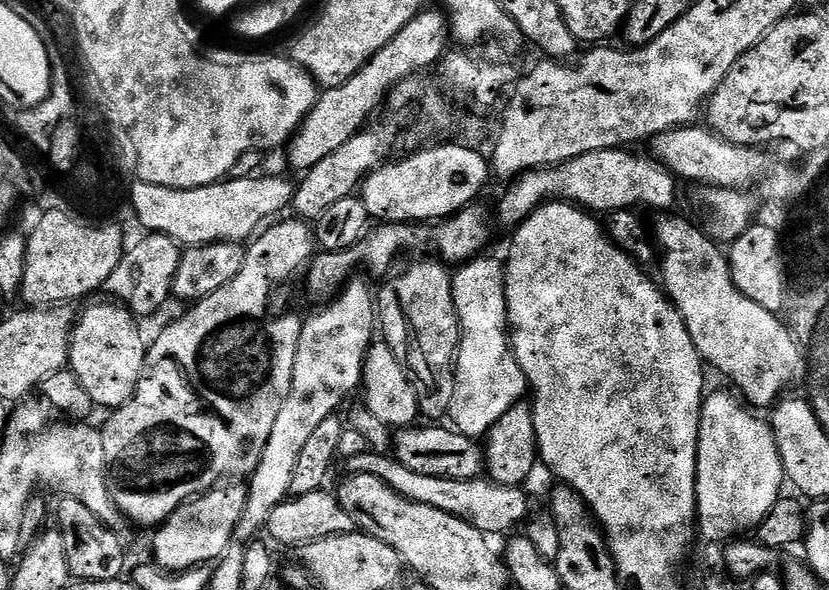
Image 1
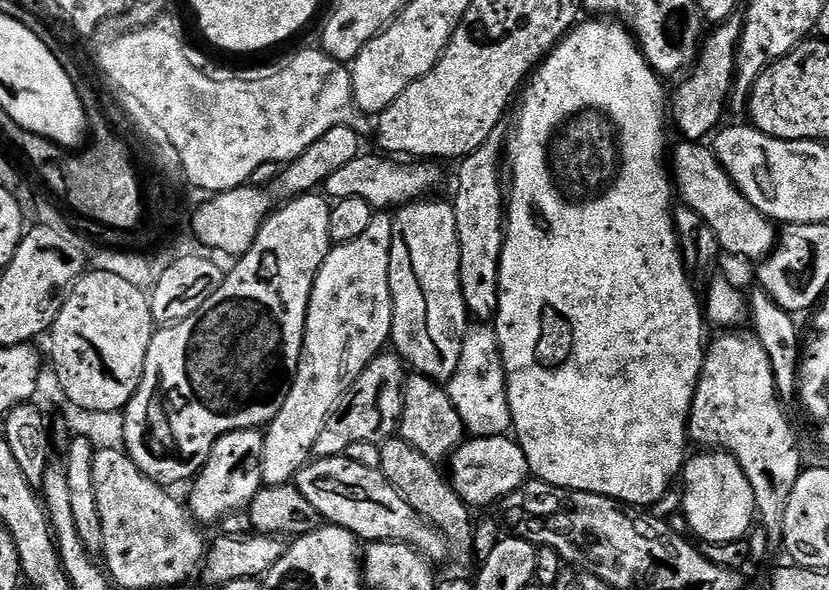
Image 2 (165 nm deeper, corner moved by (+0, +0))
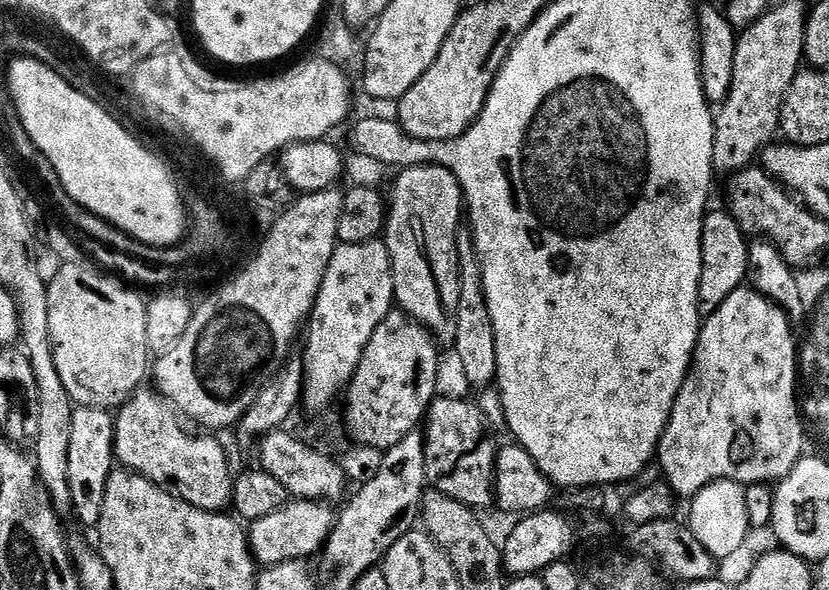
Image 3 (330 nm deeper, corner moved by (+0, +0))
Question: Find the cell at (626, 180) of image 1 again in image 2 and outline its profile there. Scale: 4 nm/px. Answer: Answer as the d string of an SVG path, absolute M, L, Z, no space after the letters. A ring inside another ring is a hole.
M680 142L676 148L674 192L679 203L694 210L718 238L721 249L732 256L759 262L776 247L778 228L773 221L753 206L734 186L728 171L721 166L716 153L704 142Z

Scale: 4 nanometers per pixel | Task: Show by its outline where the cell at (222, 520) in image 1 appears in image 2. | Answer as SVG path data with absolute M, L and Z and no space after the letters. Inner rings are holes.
M239 428L214 442L210 458L206 458L204 469L191 481L192 493L186 499L186 507L197 524L219 525L224 517L247 509L254 494L265 485L262 454L266 454L266 442L264 432L258 428Z

